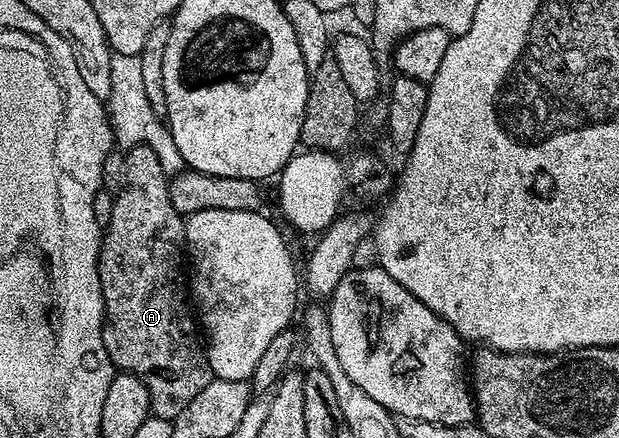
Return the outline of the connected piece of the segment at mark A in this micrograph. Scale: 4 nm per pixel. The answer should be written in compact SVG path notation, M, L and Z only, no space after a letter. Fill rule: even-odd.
M138 144L134 148L129 148L124 152L124 161L126 162L126 174L124 175L124 185L115 193L116 201L112 204L112 213L109 214L108 220L106 216L106 223L102 228L102 239L100 242L100 261L98 262L98 278L101 280L101 290L102 296L104 298L104 327L101 332L101 338L103 338L104 345L106 346L106 354L111 358L113 367L118 369L121 372L129 372L134 374L138 378L142 378L142 382L146 386L146 390L150 394L150 406L152 407L151 415L157 420L167 420L169 422L175 420L178 414L182 414L182 410L190 402L190 398L195 398L202 390L206 390L206 386L210 381L213 380L212 371L208 365L208 353L206 351L205 345L202 343L201 337L200 340L196 337L196 328L198 332L198 324L194 319L193 309L190 307L190 292L186 287L186 245L185 245L185 217L178 211L174 206L172 201L172 189L170 187L170 178L162 170L162 166L158 163L158 154L154 154L154 150L150 150L150 146L145 144Z

